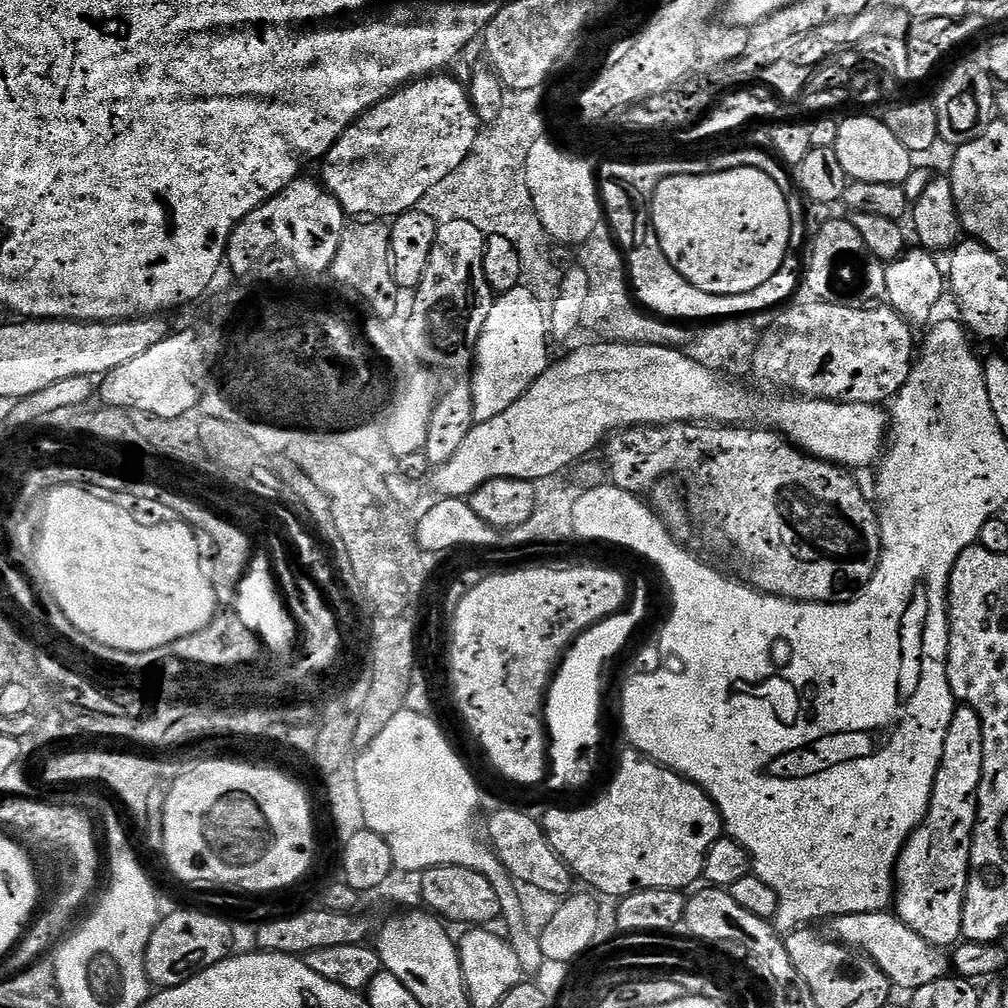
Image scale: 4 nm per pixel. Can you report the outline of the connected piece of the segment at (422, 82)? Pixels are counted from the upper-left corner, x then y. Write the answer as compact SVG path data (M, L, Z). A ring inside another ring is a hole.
M448 74L425 76L396 89L391 96L387 96L385 100L359 116L336 139L322 161L322 183L344 207L349 217L395 218L403 212L413 211L432 186L437 186L442 178L446 178L466 162L482 126L472 108L465 85L444 75Z

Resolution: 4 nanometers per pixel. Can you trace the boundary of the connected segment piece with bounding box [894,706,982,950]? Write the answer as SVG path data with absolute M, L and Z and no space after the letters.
M960 706L950 718L946 742L942 742L942 762L934 778L928 812L900 851L894 873L895 915L936 948L951 949L964 935L962 914L981 782L982 718L974 709Z

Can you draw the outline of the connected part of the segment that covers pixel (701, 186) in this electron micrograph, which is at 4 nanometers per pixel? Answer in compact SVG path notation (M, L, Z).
M753 168L728 169L725 172L704 173L701 176L666 177L657 185L656 192L650 199L652 232L662 246L666 258L674 266L674 270L678 270L678 274L682 274L682 278L686 278L691 284L698 286L698 290L706 290L706 294L718 294L719 296L746 294L750 290L758 290L758 286L762 286L762 282L774 278L774 274L778 274L778 270L790 254L791 248L788 247L792 244L794 233L792 231L792 208L790 203L788 204L788 198L785 192L778 190L778 182L773 182L766 174L762 174L762 170L754 170Z

